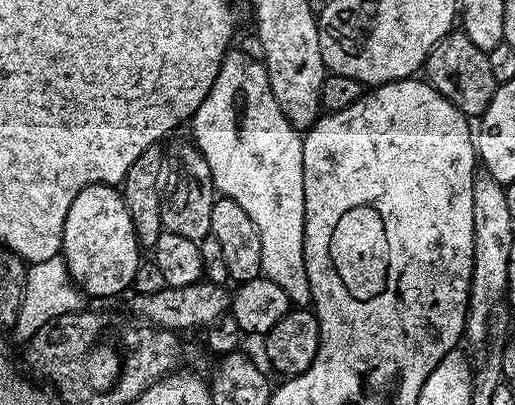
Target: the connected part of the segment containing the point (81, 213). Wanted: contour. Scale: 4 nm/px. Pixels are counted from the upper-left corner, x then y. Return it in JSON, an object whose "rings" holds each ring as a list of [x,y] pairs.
{"rings":[[[92,185],[75,195],[63,223],[60,256],[64,258],[70,278],[82,294],[117,297],[132,286],[135,271],[143,260],[143,250],[137,244],[135,227],[120,188]]]}

